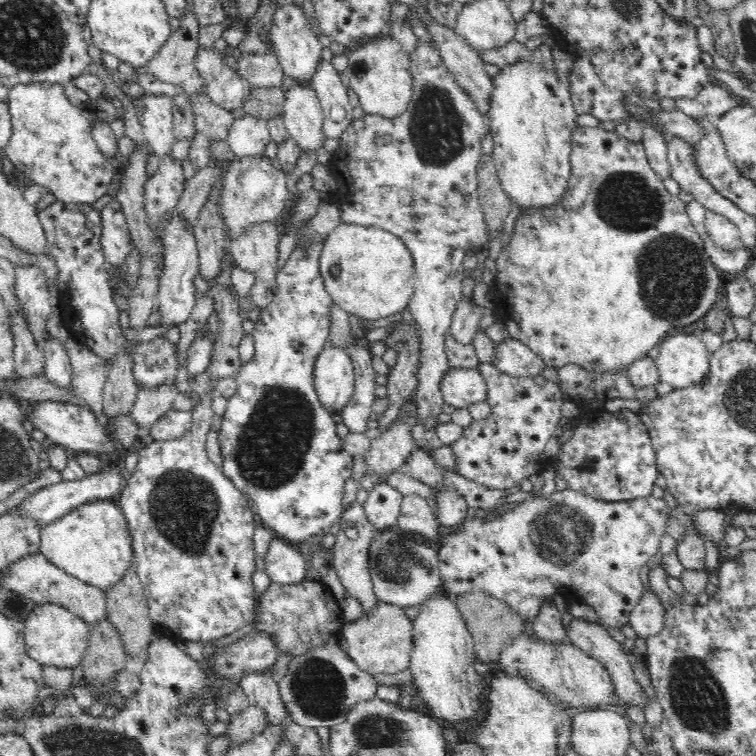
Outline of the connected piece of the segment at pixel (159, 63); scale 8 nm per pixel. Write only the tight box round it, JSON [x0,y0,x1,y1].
[144,5,206,102]

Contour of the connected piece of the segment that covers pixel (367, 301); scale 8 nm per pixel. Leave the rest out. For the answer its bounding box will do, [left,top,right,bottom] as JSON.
[320,222,415,321]

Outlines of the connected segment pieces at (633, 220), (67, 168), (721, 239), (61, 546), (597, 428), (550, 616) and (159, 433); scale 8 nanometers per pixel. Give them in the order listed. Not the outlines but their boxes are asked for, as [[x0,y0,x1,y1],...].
[[492,126,720,370],[4,81,115,204],[703,209,743,249],[41,499,135,593],[559,408,659,501],[532,595,568,646],[151,409,193,441]]

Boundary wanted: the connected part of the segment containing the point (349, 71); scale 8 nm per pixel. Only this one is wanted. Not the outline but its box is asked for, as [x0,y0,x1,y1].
[344,35,414,121]

